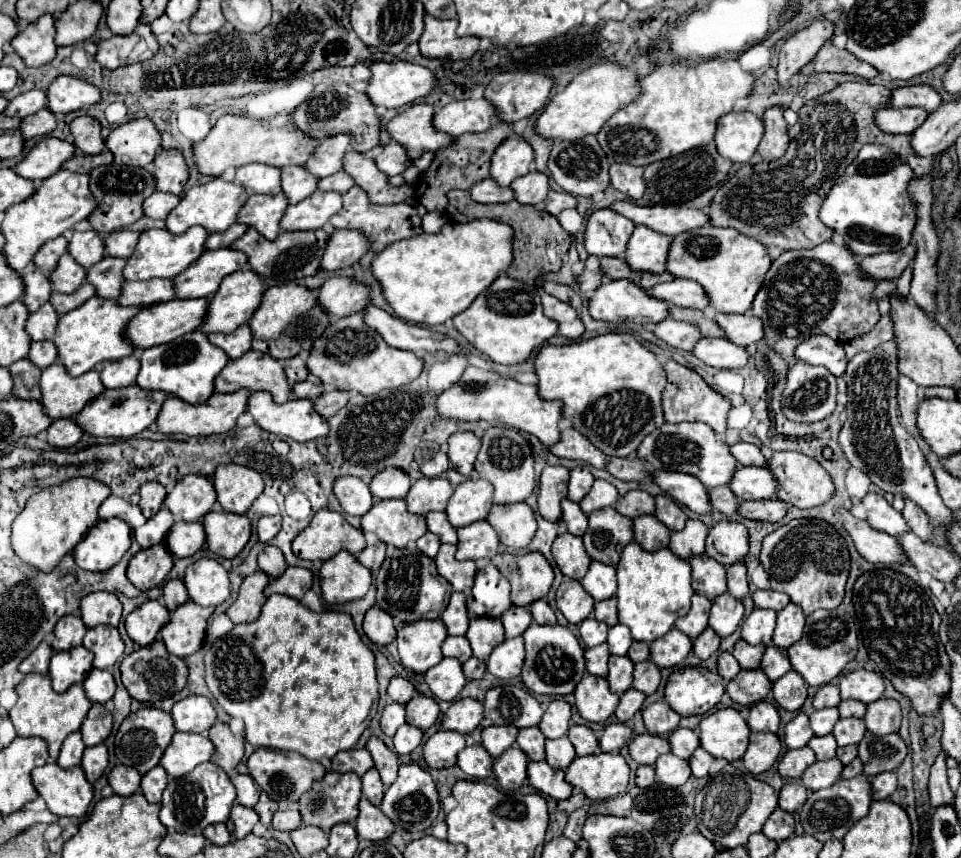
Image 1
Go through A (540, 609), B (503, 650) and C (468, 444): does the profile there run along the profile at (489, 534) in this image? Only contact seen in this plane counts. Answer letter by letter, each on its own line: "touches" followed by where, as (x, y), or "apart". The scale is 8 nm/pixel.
A: apart
B: apart
C: apart

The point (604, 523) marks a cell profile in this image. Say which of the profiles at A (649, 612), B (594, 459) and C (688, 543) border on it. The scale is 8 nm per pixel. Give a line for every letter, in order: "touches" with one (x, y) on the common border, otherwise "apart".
A: touches (622, 551)
B: apart
C: apart

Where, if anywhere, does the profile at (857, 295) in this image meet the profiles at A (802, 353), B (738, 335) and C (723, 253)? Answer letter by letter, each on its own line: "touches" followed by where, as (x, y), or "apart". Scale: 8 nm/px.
A: touches (816, 335)
B: touches (761, 322)
C: touches (760, 286)

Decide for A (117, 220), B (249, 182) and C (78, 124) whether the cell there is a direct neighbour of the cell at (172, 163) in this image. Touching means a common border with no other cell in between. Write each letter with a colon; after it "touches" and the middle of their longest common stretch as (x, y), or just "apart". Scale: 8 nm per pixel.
A: touches (154, 180)
B: apart
C: apart

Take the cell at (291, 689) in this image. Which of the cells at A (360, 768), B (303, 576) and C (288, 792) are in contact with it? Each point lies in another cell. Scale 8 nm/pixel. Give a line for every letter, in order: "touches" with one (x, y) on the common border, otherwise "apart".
A: touches (343, 751)
B: touches (285, 595)
C: touches (285, 750)

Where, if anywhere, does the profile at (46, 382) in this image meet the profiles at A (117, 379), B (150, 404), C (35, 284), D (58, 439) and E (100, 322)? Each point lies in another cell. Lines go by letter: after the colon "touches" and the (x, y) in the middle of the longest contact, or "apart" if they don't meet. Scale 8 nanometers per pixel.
A: touches (100, 379)
B: touches (89, 401)
C: apart
D: touches (62, 418)
E: touches (73, 375)

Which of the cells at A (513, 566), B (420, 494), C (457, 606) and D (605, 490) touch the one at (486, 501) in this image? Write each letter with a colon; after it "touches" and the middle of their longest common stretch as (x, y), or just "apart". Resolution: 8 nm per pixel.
A: apart
B: touches (449, 499)
C: apart
D: apart

